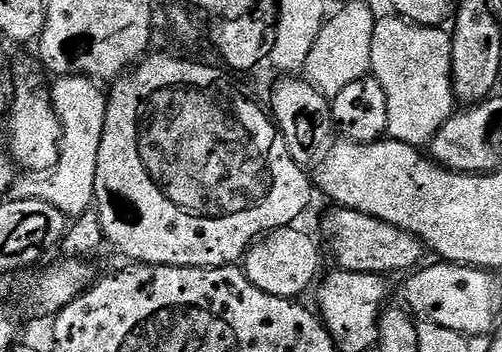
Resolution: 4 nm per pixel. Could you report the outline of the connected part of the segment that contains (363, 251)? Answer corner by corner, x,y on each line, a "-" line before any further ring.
342,207
327,221
327,233
331,236
331,249
339,260
338,268
349,273
378,273
388,275
398,269
414,270
420,264
421,242
412,233
393,227
376,217

